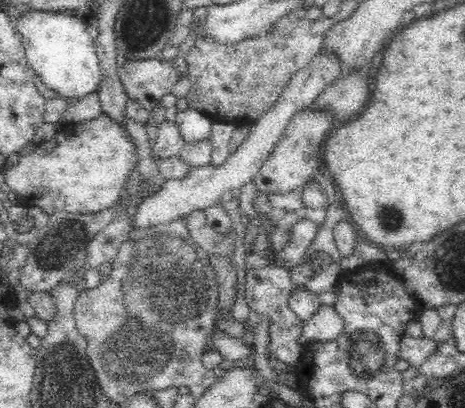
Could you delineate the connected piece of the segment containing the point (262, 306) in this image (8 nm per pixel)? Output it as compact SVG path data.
M269 264L264 269L256 270L248 270L248 266L246 266L245 293L249 309L269 318L270 342L267 348L269 352L281 363L296 365L300 363L303 354L303 346L298 343L303 321L289 307L290 294L295 288L298 288L291 282L290 274L290 271L278 268L275 264Z

